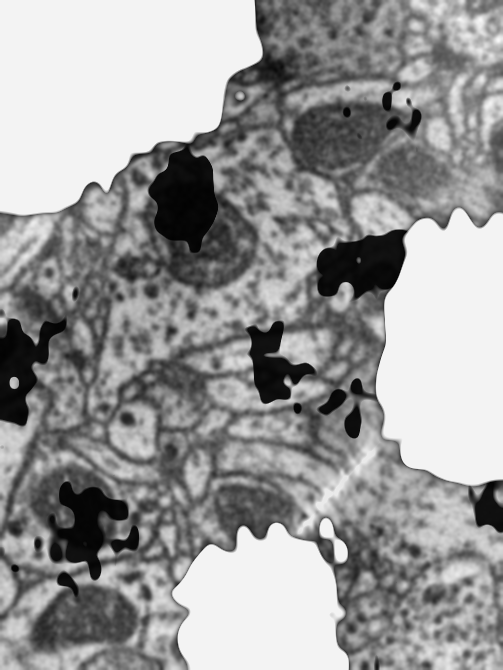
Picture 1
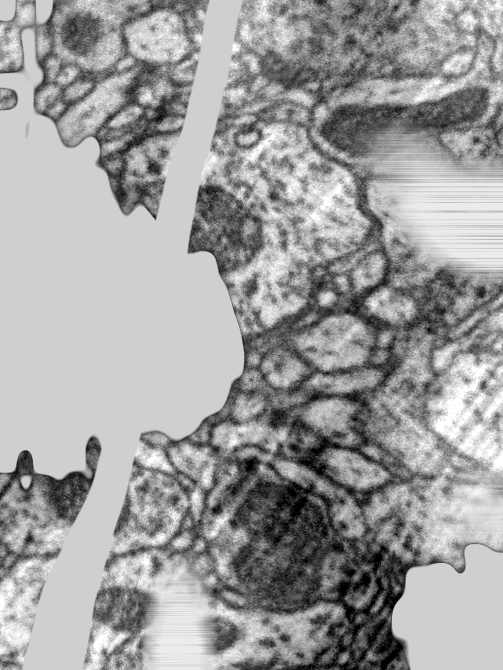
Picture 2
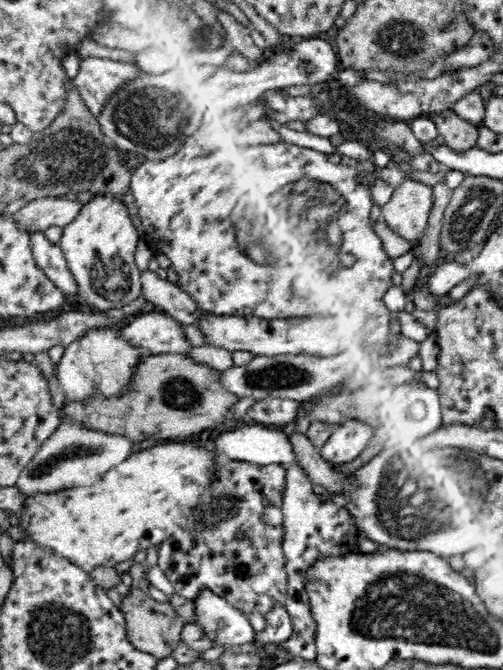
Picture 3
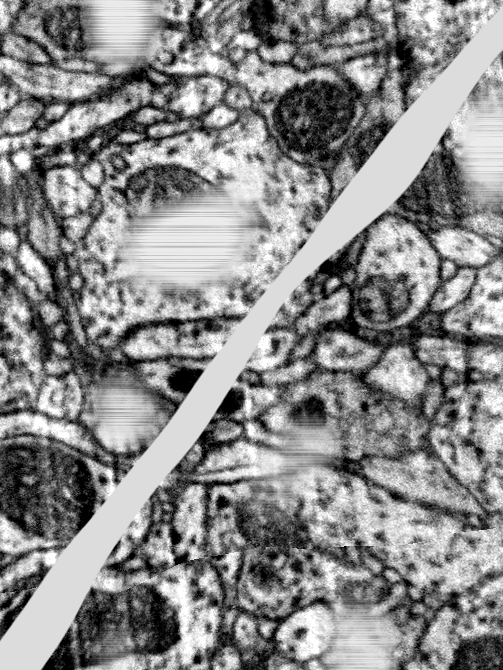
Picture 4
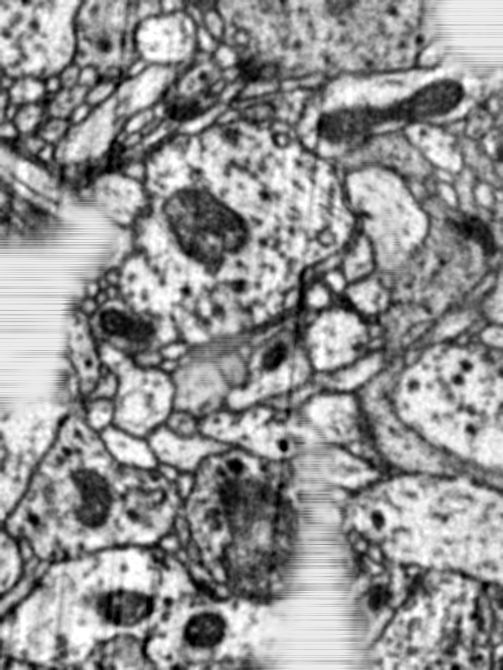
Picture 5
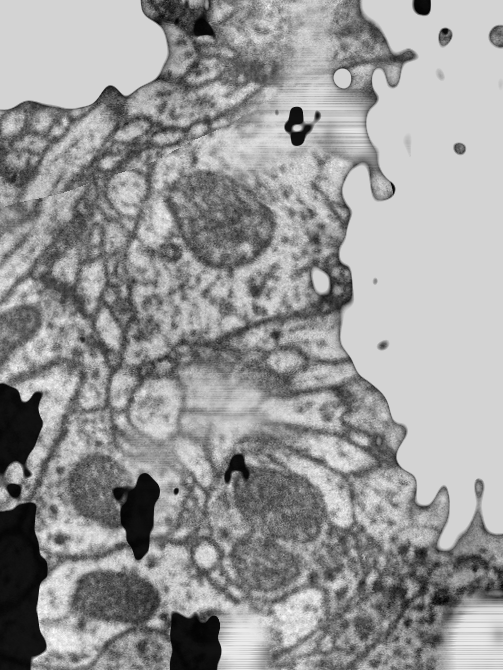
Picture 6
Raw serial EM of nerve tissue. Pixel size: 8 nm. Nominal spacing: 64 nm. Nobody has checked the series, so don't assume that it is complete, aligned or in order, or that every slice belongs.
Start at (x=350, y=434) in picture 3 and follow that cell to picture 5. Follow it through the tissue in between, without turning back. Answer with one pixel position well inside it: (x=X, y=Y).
(x=144, y=397)

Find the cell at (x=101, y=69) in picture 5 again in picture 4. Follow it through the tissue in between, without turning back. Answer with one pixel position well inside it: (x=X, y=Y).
(x=71, y=17)

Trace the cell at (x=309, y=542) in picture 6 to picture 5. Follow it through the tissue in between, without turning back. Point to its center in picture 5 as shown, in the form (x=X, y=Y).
(x=253, y=531)

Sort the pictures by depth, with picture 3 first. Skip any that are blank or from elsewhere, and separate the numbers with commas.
3, 4, 1, 6, 2, 5

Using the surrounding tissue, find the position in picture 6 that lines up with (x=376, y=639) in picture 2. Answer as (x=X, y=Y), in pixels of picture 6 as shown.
(x=361, y=624)

